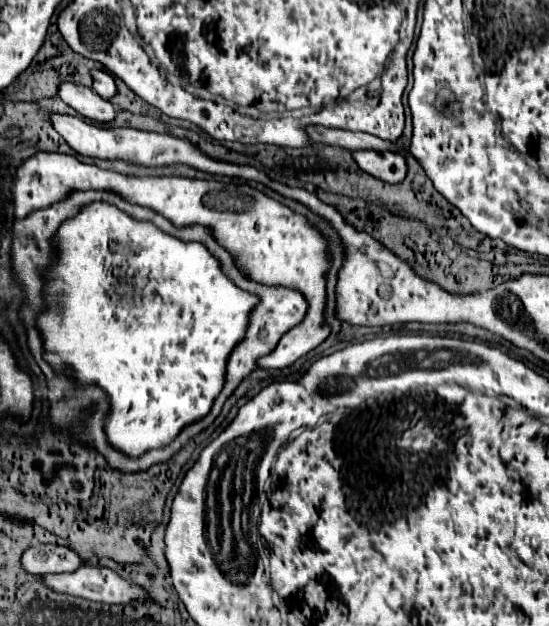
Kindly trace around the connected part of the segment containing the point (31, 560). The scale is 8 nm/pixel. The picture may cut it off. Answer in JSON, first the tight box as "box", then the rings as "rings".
{"box":[20,544,82,574],"rings":[[[32,544],[22,556],[20,566],[28,574],[48,574],[48,572],[72,572],[82,564],[82,560],[66,546],[58,544]]]}

